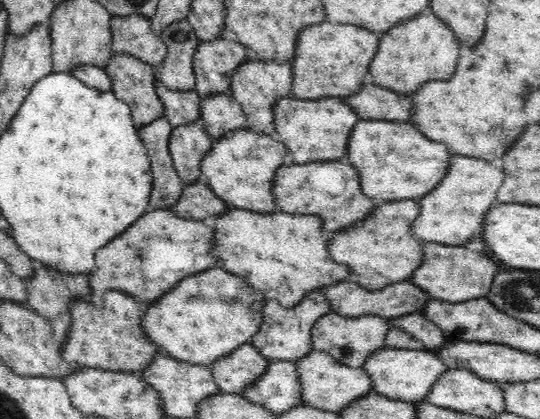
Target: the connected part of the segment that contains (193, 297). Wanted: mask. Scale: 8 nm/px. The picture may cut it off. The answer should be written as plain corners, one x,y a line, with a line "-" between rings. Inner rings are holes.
221,266
212,267
205,271
188,275
186,278
180,280
174,288
167,290
159,299
150,302
144,306
144,314
141,318
141,327
145,332
145,335
158,346
168,357
172,357
178,361
184,363
192,363
198,365
204,365
208,368
212,368
212,364
223,358
229,352
242,346
244,343
250,343
252,336
256,334
258,327
262,320
262,309
267,298
262,294
262,291
256,290
252,285
249,285
243,278
238,275
231,273
230,271
224,270

